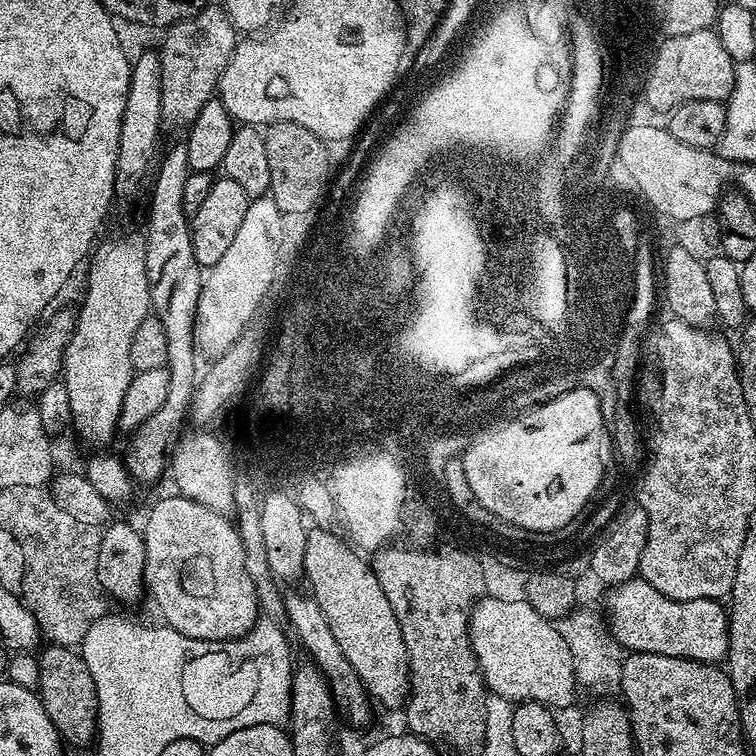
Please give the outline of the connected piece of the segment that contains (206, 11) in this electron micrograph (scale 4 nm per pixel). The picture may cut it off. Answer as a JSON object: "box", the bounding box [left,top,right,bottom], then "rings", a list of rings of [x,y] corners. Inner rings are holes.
{"box":[158,6,238,130],"rings":[[[206,6],[198,15],[180,20],[172,25],[163,33],[163,36],[164,41],[161,42],[160,48],[158,47],[160,81],[162,82],[160,119],[167,127],[169,124],[172,128],[184,130],[194,122],[194,118],[198,118],[198,110],[202,110],[202,106],[206,106],[206,102],[217,95],[220,87],[220,75],[222,70],[226,70],[232,57],[232,51],[237,46],[238,33],[232,24],[232,19],[228,17],[228,13],[224,11],[223,7]]]}

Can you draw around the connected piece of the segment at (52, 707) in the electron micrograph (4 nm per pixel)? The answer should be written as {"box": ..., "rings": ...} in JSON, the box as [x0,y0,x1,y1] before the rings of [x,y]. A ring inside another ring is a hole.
{"box":[38,645,97,745],"rings":[[[47,645],[46,650],[39,653],[39,680],[38,695],[43,709],[54,722],[60,737],[69,745],[86,744],[97,735],[97,690],[94,687],[94,678],[90,675],[89,667],[77,651],[58,645]]]}

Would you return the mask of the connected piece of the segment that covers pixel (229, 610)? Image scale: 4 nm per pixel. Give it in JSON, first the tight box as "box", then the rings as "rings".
{"box":[142,494,261,640],"rings":[[[173,494],[149,510],[148,521],[142,525],[142,535],[145,544],[144,582],[150,596],[152,592],[156,599],[167,627],[199,640],[236,640],[254,627],[261,615],[260,603],[256,601],[254,582],[250,574],[246,574],[242,538],[227,515],[220,515],[186,496]]]}

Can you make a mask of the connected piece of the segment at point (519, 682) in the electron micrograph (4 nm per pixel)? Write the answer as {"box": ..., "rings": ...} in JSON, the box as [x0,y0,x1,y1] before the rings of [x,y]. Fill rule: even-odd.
{"box":[468,595,578,710],"rings":[[[485,595],[477,600],[468,618],[468,640],[472,643],[476,661],[484,676],[484,687],[491,695],[500,696],[505,702],[537,700],[553,710],[568,708],[575,702],[578,693],[575,662],[566,640],[562,638],[557,625],[538,614],[526,599],[504,602]]]}

